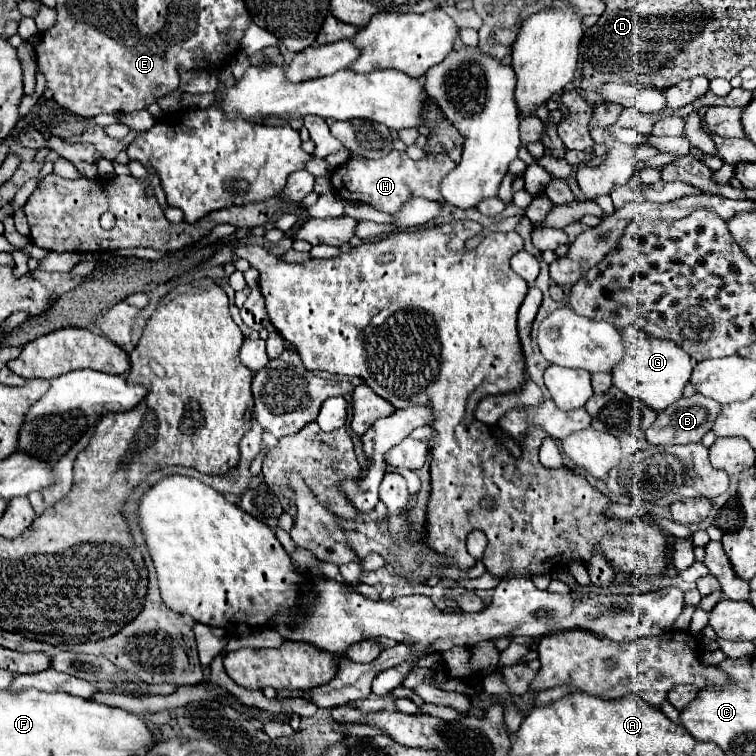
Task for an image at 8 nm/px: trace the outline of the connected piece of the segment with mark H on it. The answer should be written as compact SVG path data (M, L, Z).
M391 150L387 156L379 160L357 160L349 158L343 166L339 166L333 176L335 192L347 202L361 202L369 204L381 212L397 212L405 202L411 198L427 198L427 200L441 200L437 194L437 186L445 174L449 174L457 164L447 154L429 154L421 160L411 160L407 152Z

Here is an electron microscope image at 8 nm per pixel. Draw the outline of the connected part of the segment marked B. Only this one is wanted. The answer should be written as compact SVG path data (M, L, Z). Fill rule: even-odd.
M695 394L681 398L669 408L661 410L657 420L645 430L647 444L673 446L699 442L711 428L721 410L721 404Z

